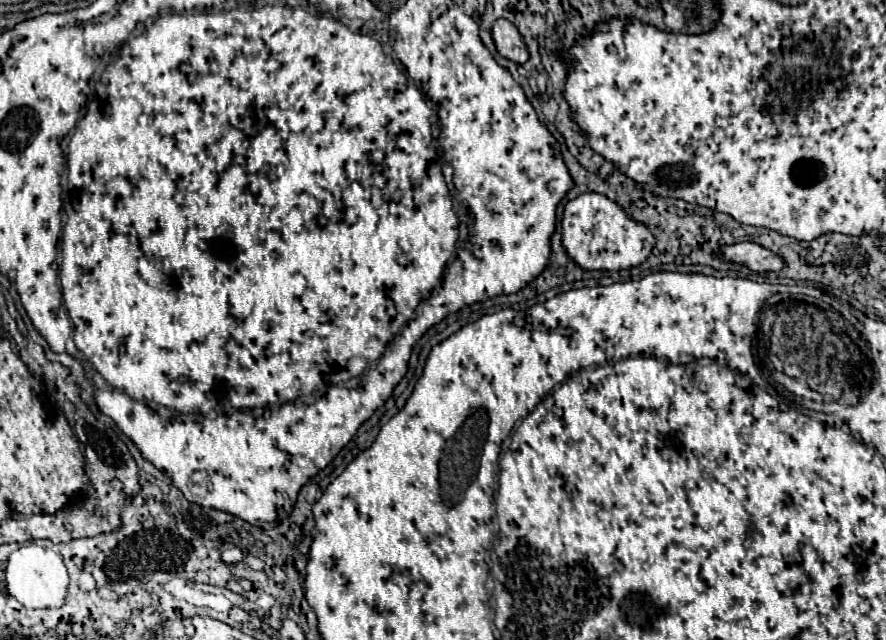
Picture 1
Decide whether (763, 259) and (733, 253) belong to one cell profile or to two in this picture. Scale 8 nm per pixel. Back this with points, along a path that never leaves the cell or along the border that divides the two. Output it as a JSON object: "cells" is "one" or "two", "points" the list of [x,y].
{"cells":"one","points":[[748,257]]}

